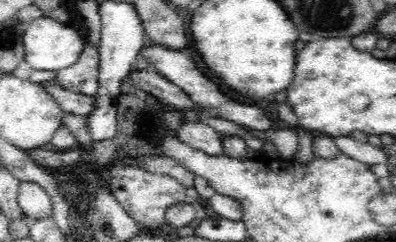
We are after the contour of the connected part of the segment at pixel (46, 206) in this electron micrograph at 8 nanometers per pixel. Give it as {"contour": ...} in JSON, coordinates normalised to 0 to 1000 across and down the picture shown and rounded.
{"contour":[[[56,748],[48,760],[43,835],[78,917],[111,897],[134,897],[131,822],[96,760]]]}

